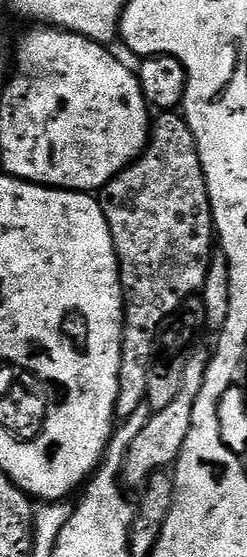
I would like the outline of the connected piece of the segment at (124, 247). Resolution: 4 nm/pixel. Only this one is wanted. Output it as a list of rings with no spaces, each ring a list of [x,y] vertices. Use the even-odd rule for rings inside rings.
[[[161,111],[152,118],[149,143],[144,154],[119,175],[112,177],[100,190],[101,210],[111,231],[113,246],[121,272],[121,296],[125,299],[125,323],[121,331],[119,395],[117,417],[124,419],[145,404],[149,360],[159,341],[159,334],[169,318],[189,300],[200,294],[207,279],[215,252],[215,226],[209,192],[205,189],[205,172],[199,159],[195,135],[184,116],[177,111]]]

